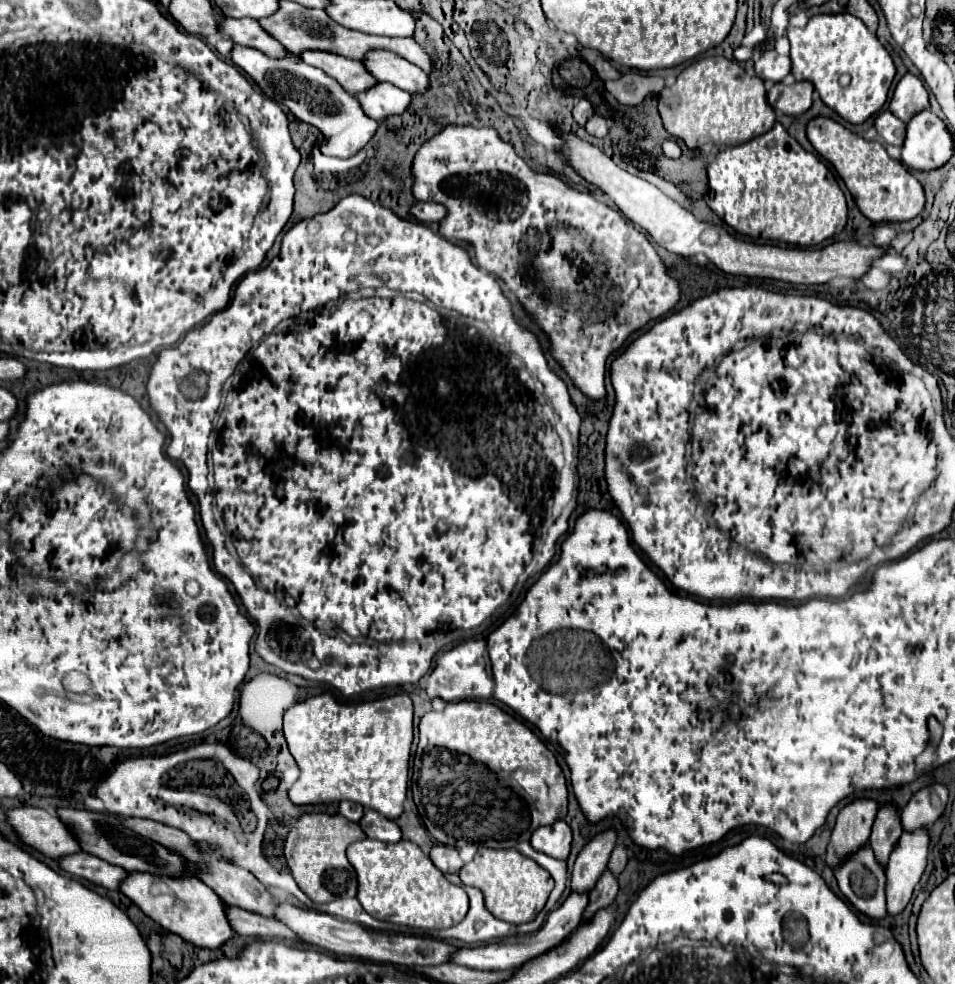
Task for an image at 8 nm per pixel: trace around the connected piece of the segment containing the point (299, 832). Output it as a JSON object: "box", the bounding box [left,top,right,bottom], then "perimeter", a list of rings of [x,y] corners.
{"box":[284,815,364,903],"perimeter":[[[302,815],[284,843],[284,857],[298,887],[316,903],[330,903],[338,897],[356,897],[356,871],[346,859],[346,847],[364,837],[358,823],[346,821],[340,815]]]}

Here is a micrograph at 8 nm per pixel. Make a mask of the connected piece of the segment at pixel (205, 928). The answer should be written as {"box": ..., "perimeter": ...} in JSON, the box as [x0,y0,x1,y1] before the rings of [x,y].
{"box":[120,873,234,949],"perimeter":[[[128,873],[128,877],[120,883],[120,891],[166,931],[180,935],[184,941],[196,947],[216,949],[234,935],[234,929],[226,919],[224,901],[198,877],[160,877],[154,873]]]}

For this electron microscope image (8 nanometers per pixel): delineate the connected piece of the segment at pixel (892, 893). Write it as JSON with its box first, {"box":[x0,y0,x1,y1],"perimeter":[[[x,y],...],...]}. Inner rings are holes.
{"box":[886,829,928,915],"perimeter":[[[928,829],[902,833],[886,867],[888,915],[898,915],[906,909],[912,891],[926,869],[928,843]]]}

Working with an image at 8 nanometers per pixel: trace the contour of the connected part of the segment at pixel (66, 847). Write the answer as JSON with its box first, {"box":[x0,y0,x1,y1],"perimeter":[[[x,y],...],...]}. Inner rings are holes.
{"box":[6,807,78,859],"perimeter":[[[18,807],[6,811],[6,821],[16,833],[16,837],[40,851],[46,857],[58,859],[70,853],[78,853],[78,841],[66,829],[66,825],[44,809],[36,807]]]}

